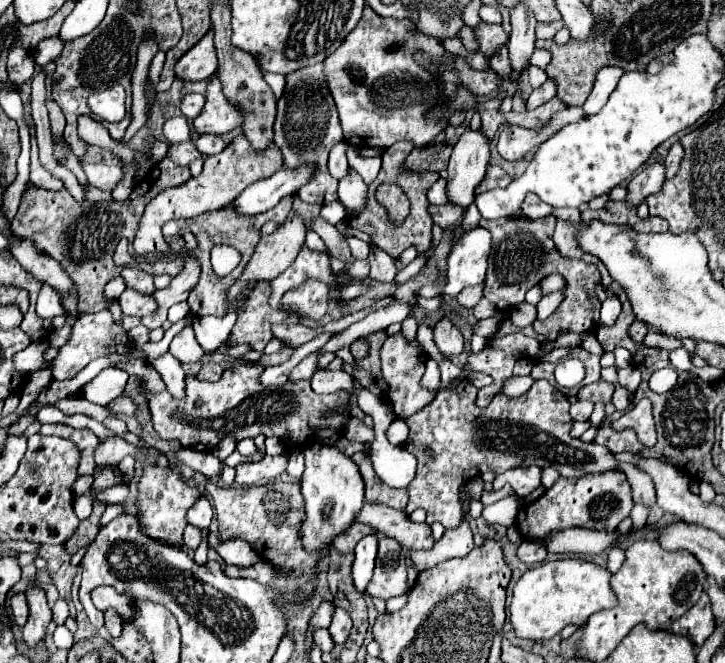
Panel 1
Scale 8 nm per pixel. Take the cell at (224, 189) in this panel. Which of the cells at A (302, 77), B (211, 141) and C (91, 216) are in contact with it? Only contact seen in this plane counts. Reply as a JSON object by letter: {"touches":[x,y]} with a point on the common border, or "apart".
{"A":{"touches":[280,151]},"B":{"touches":[220,151]},"C":{"touches":[157,195]}}

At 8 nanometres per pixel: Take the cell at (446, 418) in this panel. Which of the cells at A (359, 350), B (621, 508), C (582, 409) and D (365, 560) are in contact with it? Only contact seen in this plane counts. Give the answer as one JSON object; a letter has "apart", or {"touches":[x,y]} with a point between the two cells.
{"A":"apart","B":{"touches":[589,473]},"C":{"touches":[570,414]},"D":"apart"}

